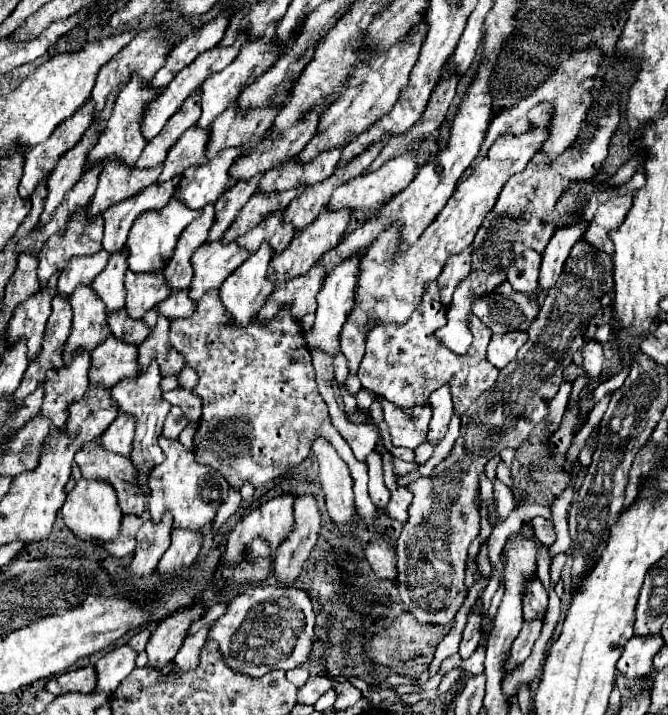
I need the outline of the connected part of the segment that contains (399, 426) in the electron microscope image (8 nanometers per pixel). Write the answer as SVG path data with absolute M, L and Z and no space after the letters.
M378 398L384 410L384 422L392 436L392 446L418 448L428 436L428 424L432 418L432 406L420 404L408 410L400 410L386 398Z

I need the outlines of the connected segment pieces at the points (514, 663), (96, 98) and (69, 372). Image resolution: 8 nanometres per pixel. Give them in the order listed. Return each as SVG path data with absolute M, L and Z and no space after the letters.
M534 620L534 622L526 622L520 636L514 640L512 648L510 648L510 654L506 658L506 664L504 664L504 676L508 676L514 668L518 668L532 652L532 646L536 642L536 638L540 636L540 630L542 630L542 620Z
M148 30L148 32L138 34L128 46L124 46L124 50L120 54L116 54L108 64L104 64L100 68L100 72L98 72L98 78L96 78L92 96L90 96L90 100L94 102L96 114L102 112L102 108L104 108L104 104L108 100L108 94L114 90L114 86L130 82L134 78L134 74L142 80L142 86L146 82L150 82L150 78L160 70L160 66L164 66L164 60L168 56L168 46L166 44L168 44L168 40L164 40L162 34L158 34L156 30Z
M80 352L60 372L48 372L40 414L50 418L54 428L64 428L68 422L68 406L84 398L88 390L88 368L88 354Z

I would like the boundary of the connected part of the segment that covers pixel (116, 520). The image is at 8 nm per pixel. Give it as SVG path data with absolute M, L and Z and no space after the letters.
M80 480L76 488L66 496L66 502L62 506L62 518L72 530L74 538L90 546L100 546L102 542L110 542L120 536L122 510L118 506L116 492L110 484L100 480Z

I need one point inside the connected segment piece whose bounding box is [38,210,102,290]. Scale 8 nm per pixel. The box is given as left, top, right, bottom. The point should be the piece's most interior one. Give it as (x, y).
(82, 238)

